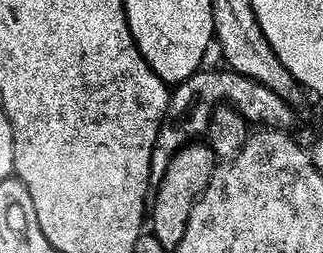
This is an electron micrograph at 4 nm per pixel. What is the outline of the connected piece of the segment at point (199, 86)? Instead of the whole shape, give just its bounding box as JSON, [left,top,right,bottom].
[152,72,297,183]

